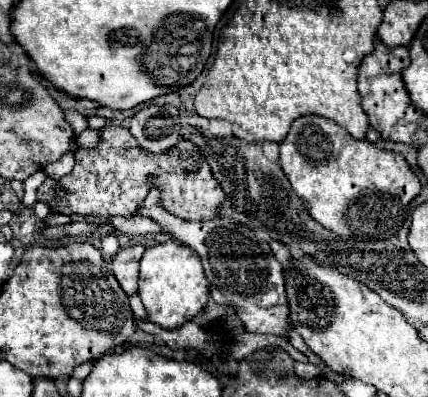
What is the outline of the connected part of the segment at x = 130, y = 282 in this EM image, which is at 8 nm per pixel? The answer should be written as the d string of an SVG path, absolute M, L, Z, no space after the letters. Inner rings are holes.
M133 245L129 249L121 249L113 261L111 261L111 269L115 279L119 281L121 289L127 295L133 295L137 291L137 277L139 277L139 261L143 255L145 247L143 245Z

